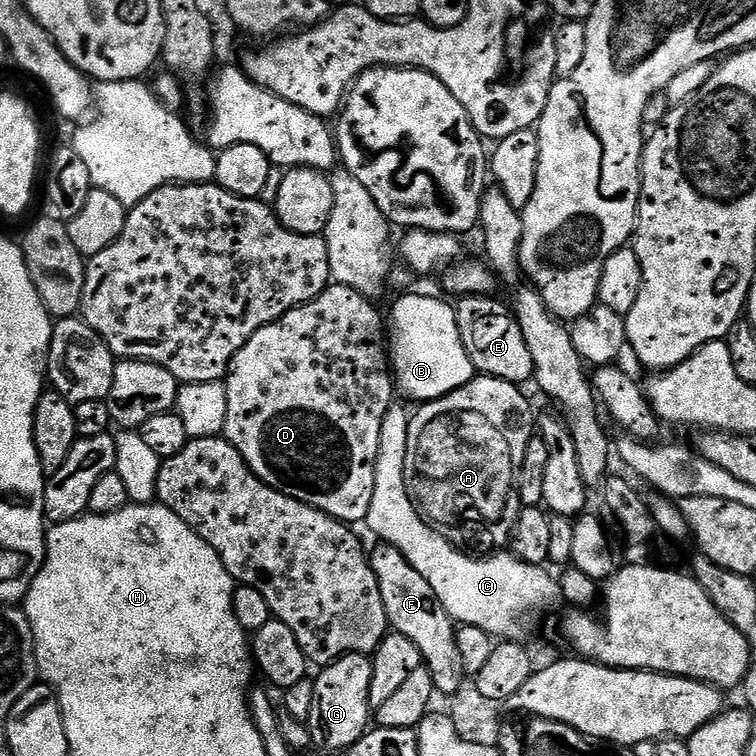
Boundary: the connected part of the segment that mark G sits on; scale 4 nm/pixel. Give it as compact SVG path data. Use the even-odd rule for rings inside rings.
M362 652L340 656L332 664L323 665L319 672L320 676L315 677L314 706L310 706L307 723L312 748L343 753L354 747L370 728L370 717L374 712L370 702L370 682L374 678L372 656Z

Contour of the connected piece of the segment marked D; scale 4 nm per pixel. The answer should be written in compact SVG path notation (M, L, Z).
M329 283L322 294L318 294L310 302L290 310L280 320L273 324L262 326L238 350L238 354L230 362L226 383L226 402L228 413L226 414L224 439L228 440L242 454L242 458L248 463L248 468L266 486L294 498L311 508L322 510L328 516L336 520L342 520L349 526L367 521L370 502L374 498L374 478L376 467L380 457L380 443L382 442L382 422L386 418L388 409L393 407L392 392L394 393L394 373L390 367L389 345L386 343L386 320L380 317L380 312L371 299L364 297L350 286Z

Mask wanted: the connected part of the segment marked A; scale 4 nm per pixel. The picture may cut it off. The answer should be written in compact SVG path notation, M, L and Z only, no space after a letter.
M480 374L440 400L421 403L408 422L404 481L412 505L439 536L469 554L496 554L507 549L522 511L518 478L526 446L534 435L534 416L532 420L532 404L520 392L515 384Z

